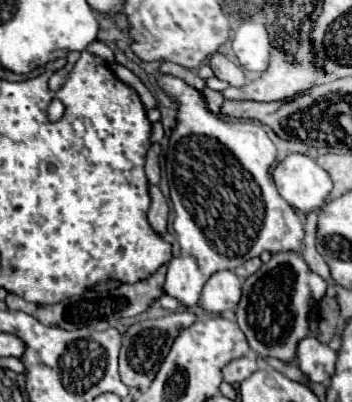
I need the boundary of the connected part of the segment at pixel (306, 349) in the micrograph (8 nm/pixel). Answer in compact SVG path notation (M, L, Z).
M308 335L296 347L296 365L310 381L324 383L334 373L336 351L320 343L314 335Z

